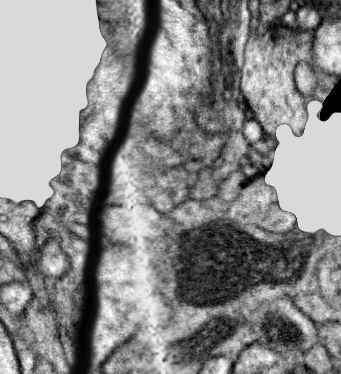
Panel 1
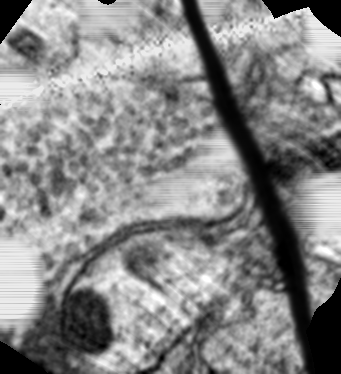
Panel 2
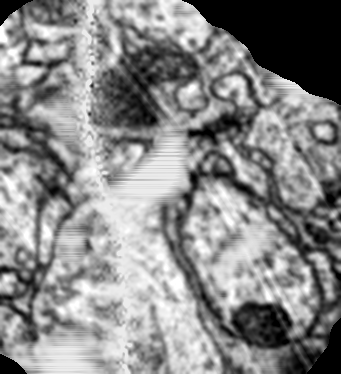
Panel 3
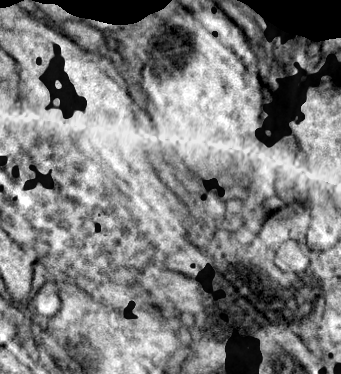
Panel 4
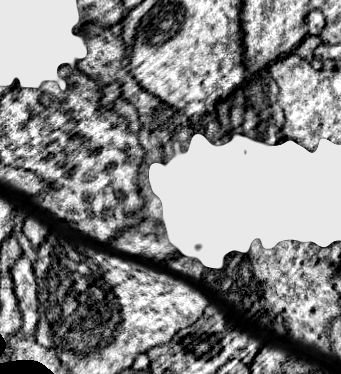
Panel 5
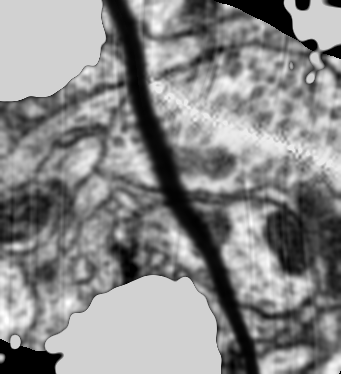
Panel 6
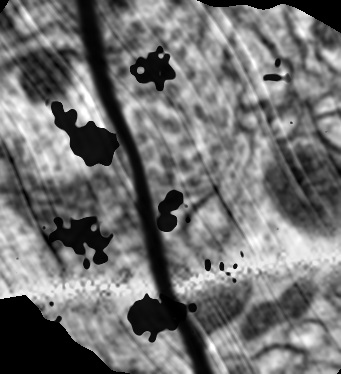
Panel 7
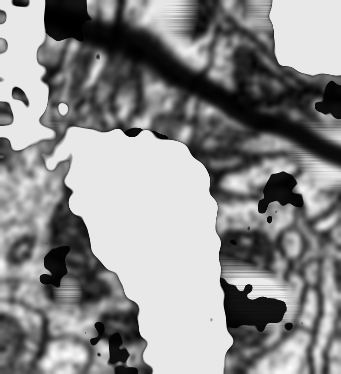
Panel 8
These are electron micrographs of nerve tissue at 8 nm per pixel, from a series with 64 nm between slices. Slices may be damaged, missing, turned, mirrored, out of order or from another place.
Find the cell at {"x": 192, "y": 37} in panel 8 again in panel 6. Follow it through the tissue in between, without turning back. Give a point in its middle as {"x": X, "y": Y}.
{"x": 253, "y": 252}

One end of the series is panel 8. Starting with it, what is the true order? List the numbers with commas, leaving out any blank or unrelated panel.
8, 5, 7, 1, 4, 3, 2, 6

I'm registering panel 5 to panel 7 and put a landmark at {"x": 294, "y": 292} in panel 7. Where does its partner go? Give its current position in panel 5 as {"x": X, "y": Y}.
{"x": 200, "y": 338}

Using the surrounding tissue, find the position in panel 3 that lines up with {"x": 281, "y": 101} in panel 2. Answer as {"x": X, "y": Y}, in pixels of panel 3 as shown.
{"x": 36, "y": 104}

